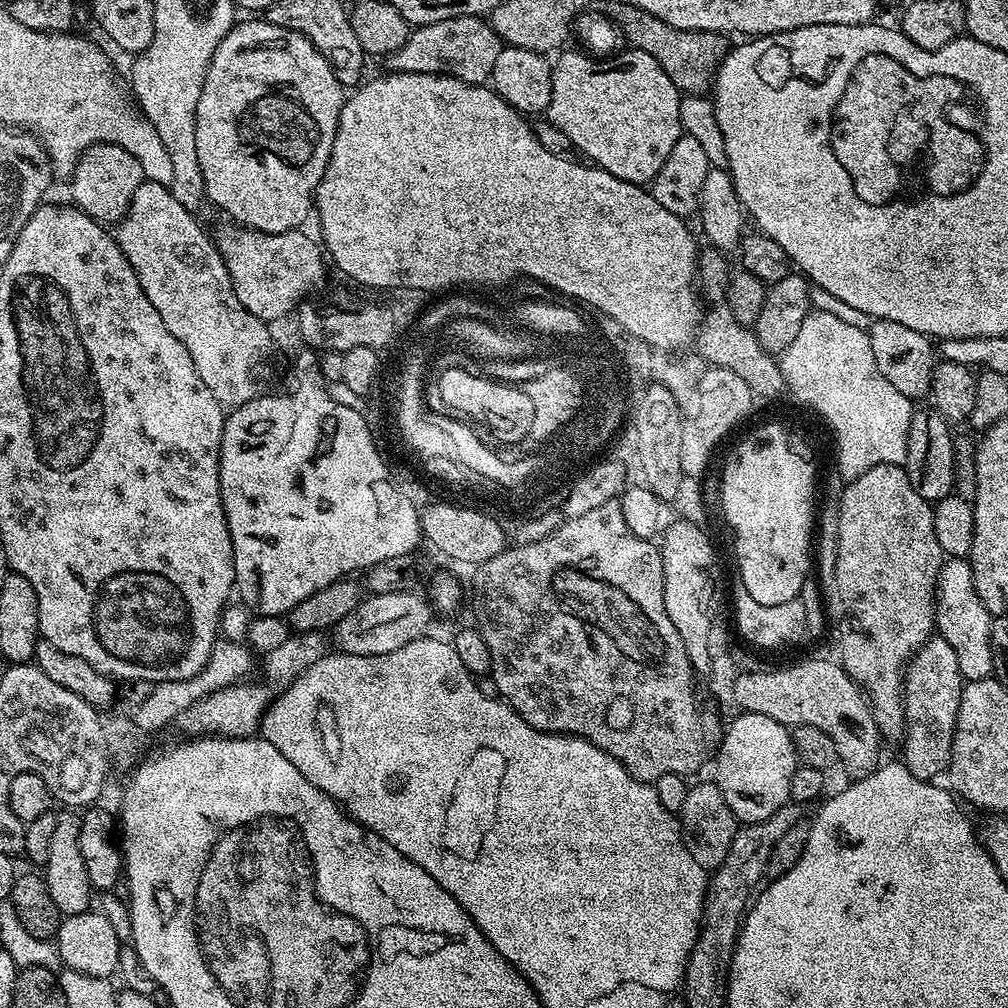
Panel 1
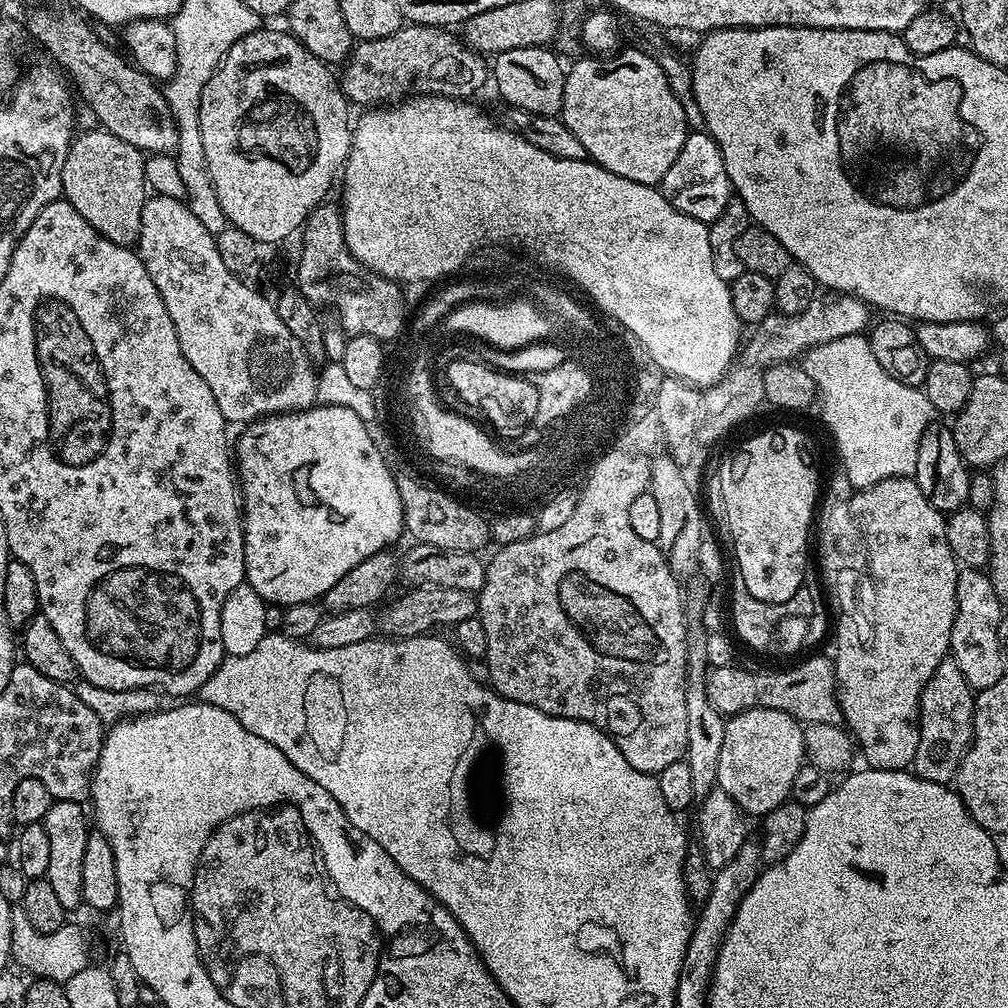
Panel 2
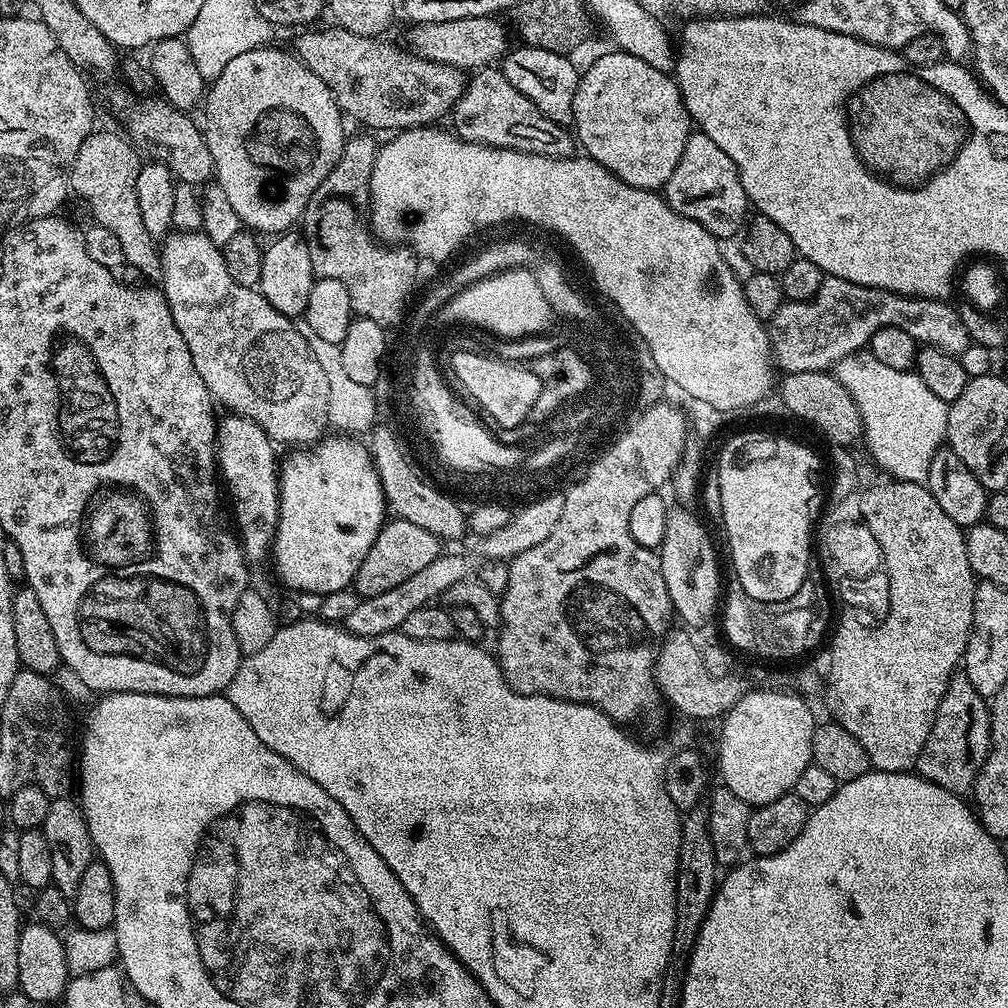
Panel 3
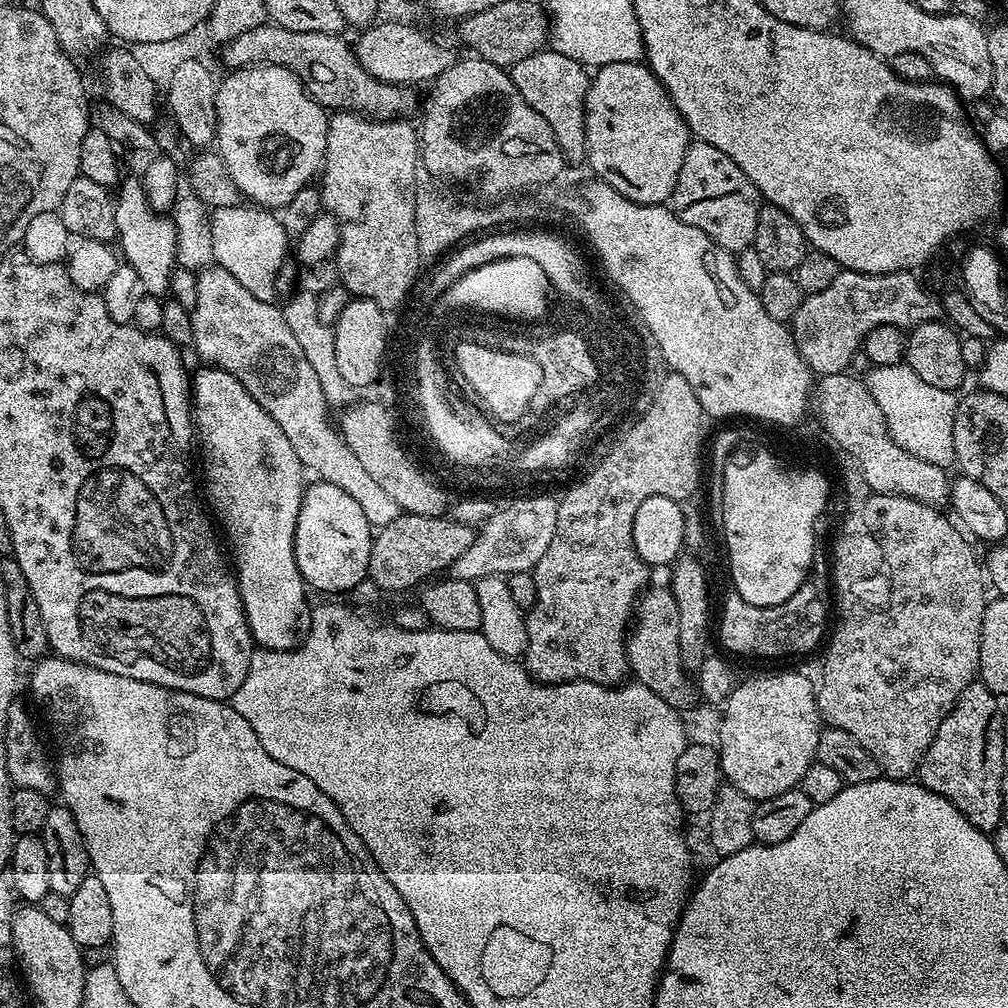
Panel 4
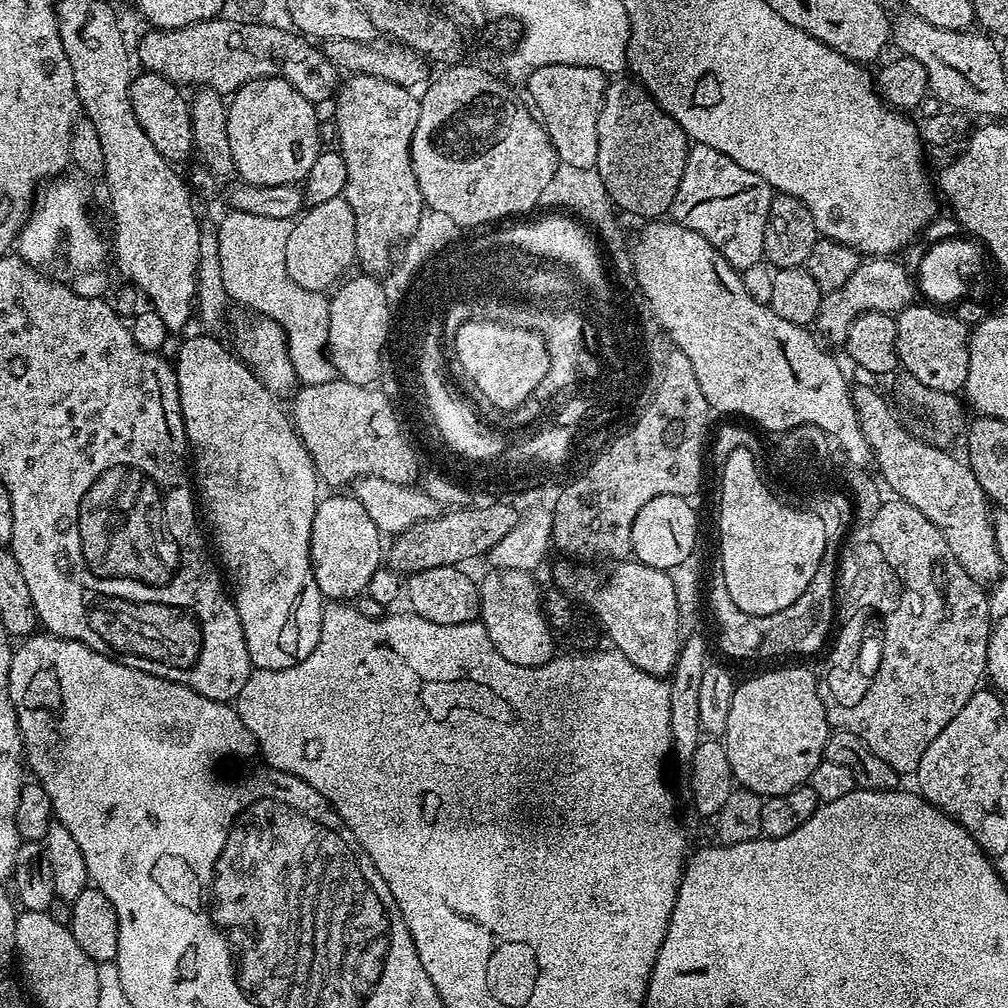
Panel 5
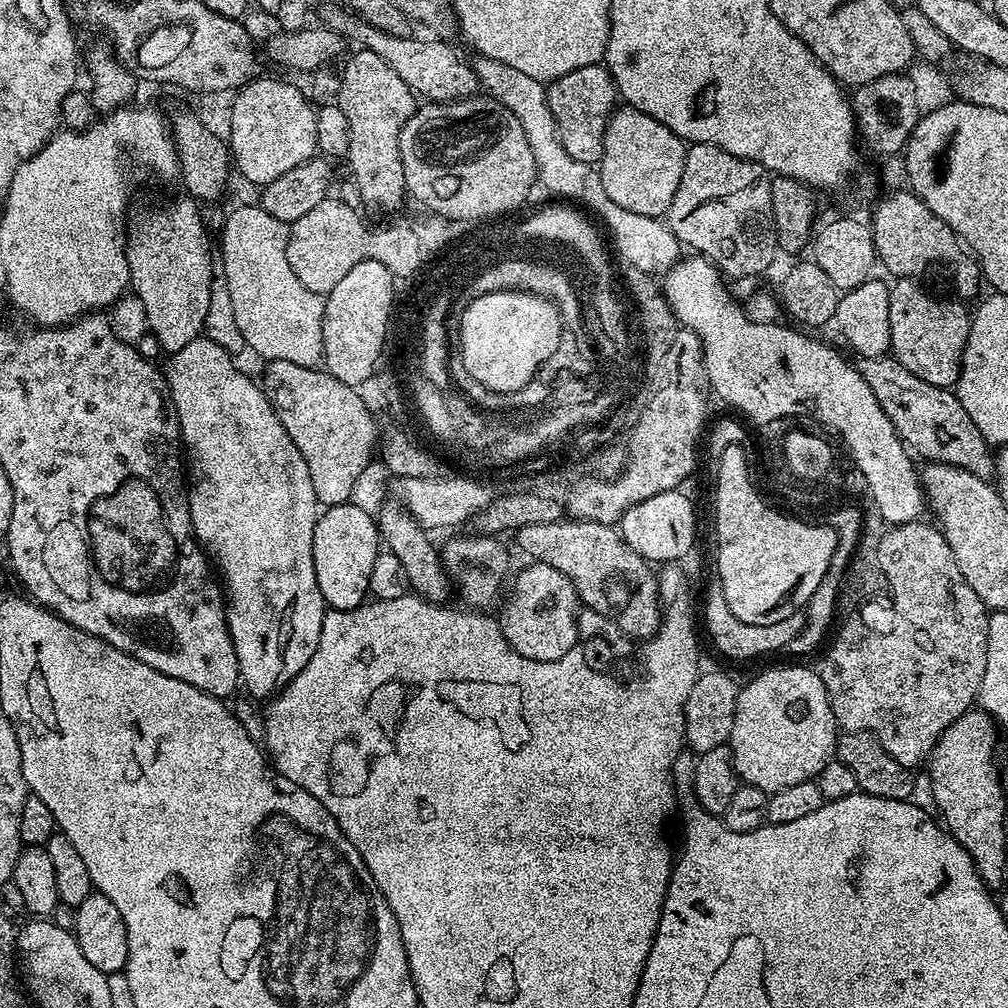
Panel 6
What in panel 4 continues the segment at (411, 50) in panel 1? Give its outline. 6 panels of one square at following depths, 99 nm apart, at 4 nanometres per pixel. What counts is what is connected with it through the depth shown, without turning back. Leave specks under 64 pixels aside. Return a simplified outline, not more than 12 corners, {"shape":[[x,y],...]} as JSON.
{"shape":[[265,22],[223,45],[225,69],[290,70],[325,110],[404,118],[407,87],[376,80],[331,32]]}

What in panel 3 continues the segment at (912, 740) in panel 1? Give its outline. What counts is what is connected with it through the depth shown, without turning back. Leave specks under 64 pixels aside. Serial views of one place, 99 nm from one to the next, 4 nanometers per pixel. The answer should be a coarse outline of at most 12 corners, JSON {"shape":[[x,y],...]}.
{"shape":[[953,676],[916,760],[967,797],[992,749],[989,705]]}

